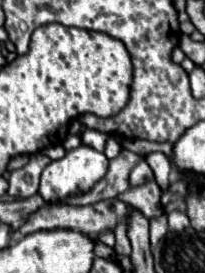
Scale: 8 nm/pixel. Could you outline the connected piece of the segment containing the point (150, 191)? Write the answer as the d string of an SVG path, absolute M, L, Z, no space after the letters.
M147 181L145 185L139 185L139 187L130 187L127 193L118 195L117 199L131 203L147 219L159 217L165 211L163 205L161 205L161 189L155 181Z

